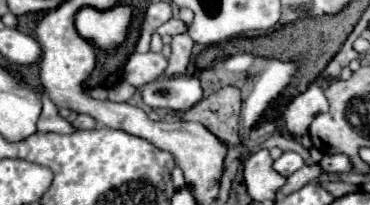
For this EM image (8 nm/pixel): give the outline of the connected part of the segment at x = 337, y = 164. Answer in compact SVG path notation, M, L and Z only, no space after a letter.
M324 154L319 164L325 172L329 173L342 174L349 173L351 170L349 158L344 154Z

